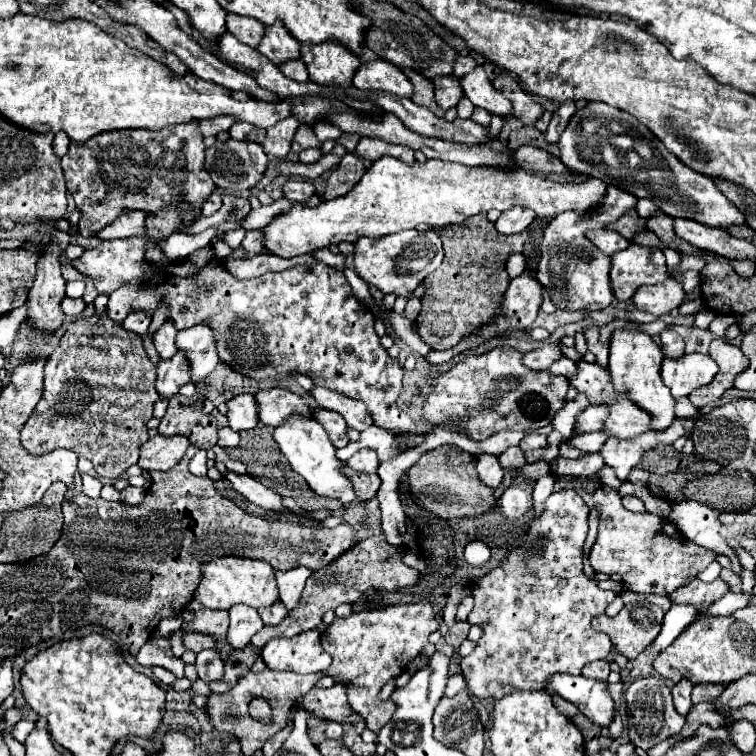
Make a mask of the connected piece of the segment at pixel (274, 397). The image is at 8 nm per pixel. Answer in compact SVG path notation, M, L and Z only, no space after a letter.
M282 388L260 390L254 394L254 398L258 400L258 418L266 426L278 426L290 412L310 416L310 408L304 404L304 400Z

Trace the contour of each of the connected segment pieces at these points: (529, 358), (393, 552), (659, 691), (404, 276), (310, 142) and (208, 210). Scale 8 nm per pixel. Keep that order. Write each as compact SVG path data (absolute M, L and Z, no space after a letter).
M546 342L542 348L536 348L524 356L524 364L532 370L546 370L564 354L560 350L560 342Z
M384 534L370 536L364 542L354 544L348 548L338 560L328 564L326 568L316 570L310 580L304 586L304 592L300 596L300 604L288 612L288 616L282 620L282 624L276 626L264 626L254 638L252 644L262 648L266 642L270 642L276 636L294 636L304 630L312 630L322 622L322 616L328 610L336 610L340 604L354 604L368 588L382 588L382 590L398 590L404 586L414 586L420 580L420 572L416 568L410 568L404 564L404 546L392 546L386 542Z
M638 678L632 682L626 690L626 702L628 702L628 734L630 742L634 742L638 748L652 748L658 742L674 736L678 730L684 728L686 718L676 712L670 696L670 688L664 680L656 678Z
M402 230L390 236L382 236L382 240L358 240L358 244L354 244L354 262L352 268L356 270L356 274L368 282L370 286L378 288L384 294L396 294L402 298L412 300L412 308L416 302L416 314L420 310L420 300L412 296L412 292L416 290L416 286L428 276L432 274L444 258L444 250L442 250L442 242L434 232L418 232L418 230Z
M300 124L298 126L298 132L294 134L294 140L292 140L292 152L302 152L302 150L306 150L306 148L320 148L322 144L318 142L318 138L314 136L314 132L312 132L312 126L306 126L306 124Z
M214 190L208 196L208 200L204 202L204 206L202 206L202 216L212 216L214 212L220 210L220 206L222 206L222 202L220 202L220 190Z

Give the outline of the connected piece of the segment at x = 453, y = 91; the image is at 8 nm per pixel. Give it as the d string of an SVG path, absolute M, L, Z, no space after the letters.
M436 76L434 94L436 94L438 106L442 110L448 110L448 108L458 104L458 100L462 98L464 92L462 92L462 86L460 86L456 76Z

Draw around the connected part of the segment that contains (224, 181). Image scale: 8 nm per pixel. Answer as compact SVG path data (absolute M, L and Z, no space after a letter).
M230 138L228 142L216 142L206 148L204 164L218 188L240 192L258 184L266 170L268 158L260 144Z

